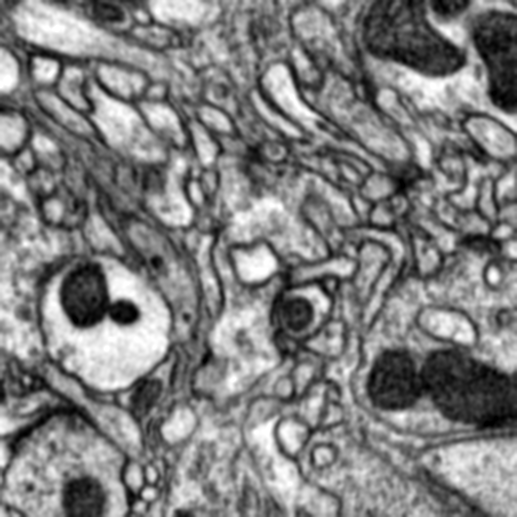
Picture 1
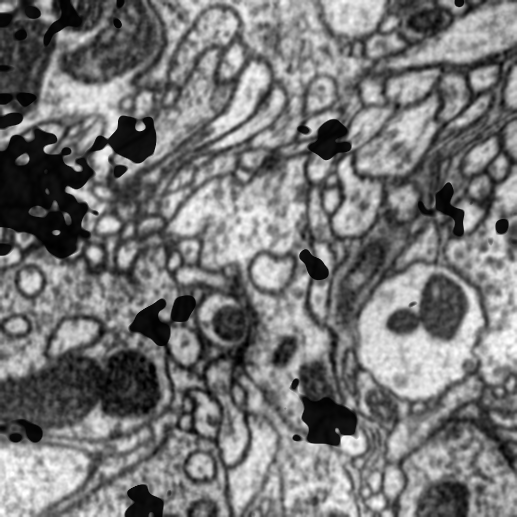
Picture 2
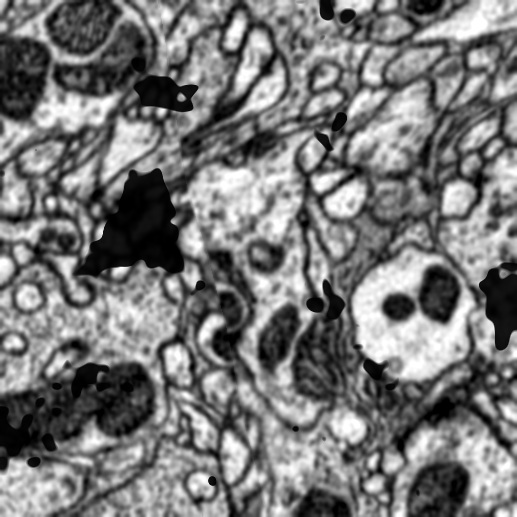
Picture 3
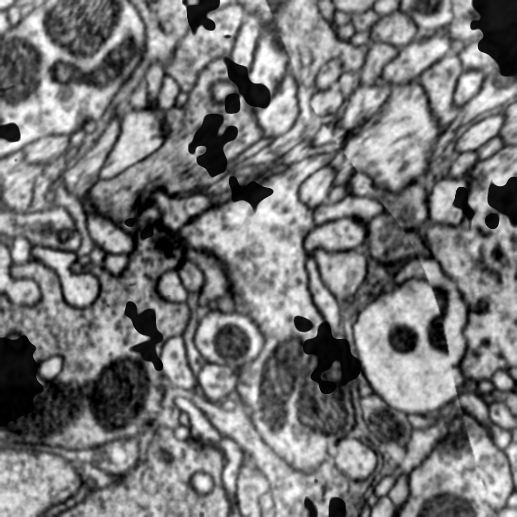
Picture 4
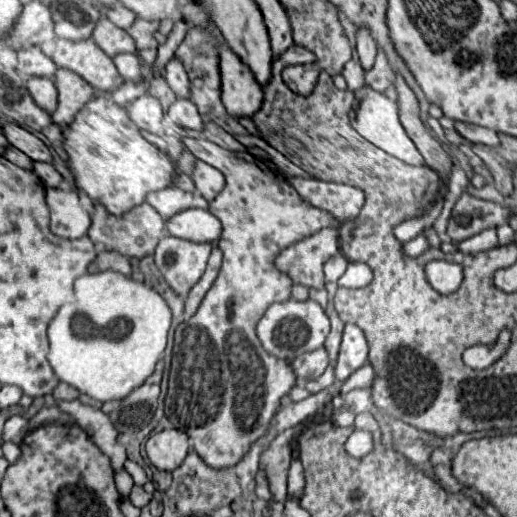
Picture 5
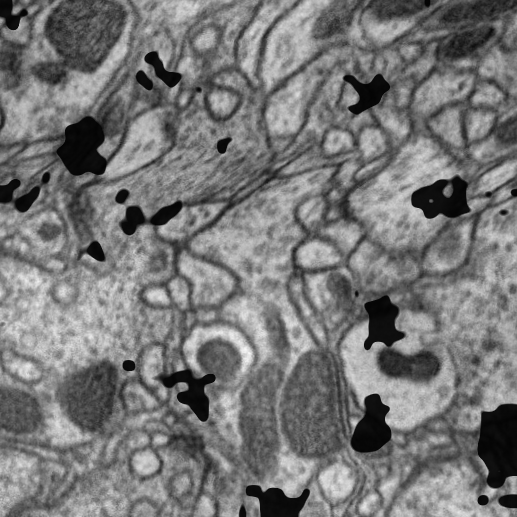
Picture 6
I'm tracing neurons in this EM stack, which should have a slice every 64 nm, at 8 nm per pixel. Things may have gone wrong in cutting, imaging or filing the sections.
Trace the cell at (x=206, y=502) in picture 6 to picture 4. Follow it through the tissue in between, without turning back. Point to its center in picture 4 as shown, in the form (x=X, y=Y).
(x=234, y=455)

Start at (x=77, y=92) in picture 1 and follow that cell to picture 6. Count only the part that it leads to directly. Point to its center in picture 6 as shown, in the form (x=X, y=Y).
(x=447, y=125)

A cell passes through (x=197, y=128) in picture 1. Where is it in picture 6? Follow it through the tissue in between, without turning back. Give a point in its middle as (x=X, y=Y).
(x=310, y=214)

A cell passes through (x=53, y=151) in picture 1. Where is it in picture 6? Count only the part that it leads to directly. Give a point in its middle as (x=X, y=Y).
(x=509, y=170)

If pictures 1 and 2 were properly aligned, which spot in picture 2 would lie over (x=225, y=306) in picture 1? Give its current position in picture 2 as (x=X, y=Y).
(x=302, y=314)

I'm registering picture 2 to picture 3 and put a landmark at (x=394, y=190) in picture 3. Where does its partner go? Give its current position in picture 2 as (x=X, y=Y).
(x=396, y=207)

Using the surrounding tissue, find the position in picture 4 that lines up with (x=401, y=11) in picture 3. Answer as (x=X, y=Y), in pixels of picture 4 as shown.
(x=398, y=15)

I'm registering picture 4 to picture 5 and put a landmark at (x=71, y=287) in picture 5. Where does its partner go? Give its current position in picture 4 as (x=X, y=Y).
(x=440, y=274)

